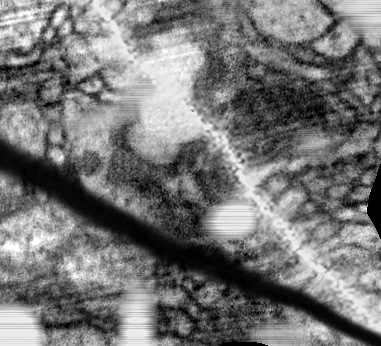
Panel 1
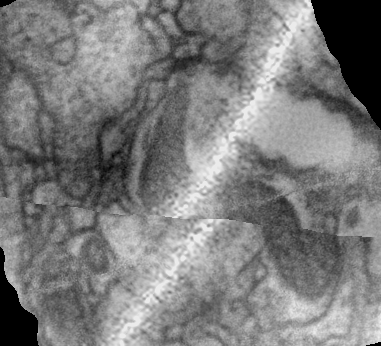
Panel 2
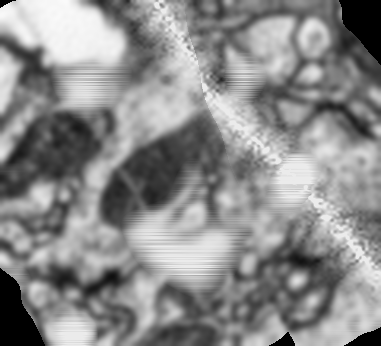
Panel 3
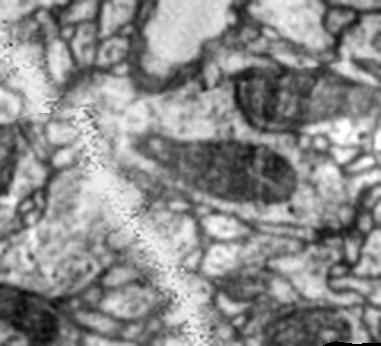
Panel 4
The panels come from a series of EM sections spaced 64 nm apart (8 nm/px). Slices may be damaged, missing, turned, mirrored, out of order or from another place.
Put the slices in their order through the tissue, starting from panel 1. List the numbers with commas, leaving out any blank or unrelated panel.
1, 2, 4, 3

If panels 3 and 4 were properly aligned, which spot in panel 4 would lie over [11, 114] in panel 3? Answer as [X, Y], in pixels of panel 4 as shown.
[289, 46]

